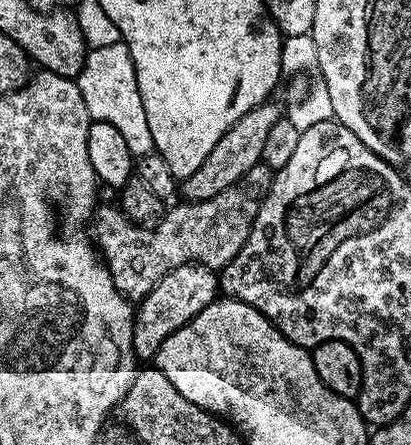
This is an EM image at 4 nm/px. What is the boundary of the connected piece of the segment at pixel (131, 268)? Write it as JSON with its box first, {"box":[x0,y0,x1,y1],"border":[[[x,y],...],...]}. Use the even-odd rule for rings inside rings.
{"box":[91,164,274,302],"border":[[[265,164],[251,166],[239,182],[215,194],[215,198],[180,202],[174,208],[172,205],[164,218],[152,226],[134,224],[120,207],[98,207],[91,221],[91,232],[122,296],[140,302],[165,275],[184,264],[201,264],[214,270],[225,268],[243,250],[243,242],[251,234],[255,214],[259,214],[259,206],[263,206],[263,198],[271,190],[274,175],[274,169]]]}

